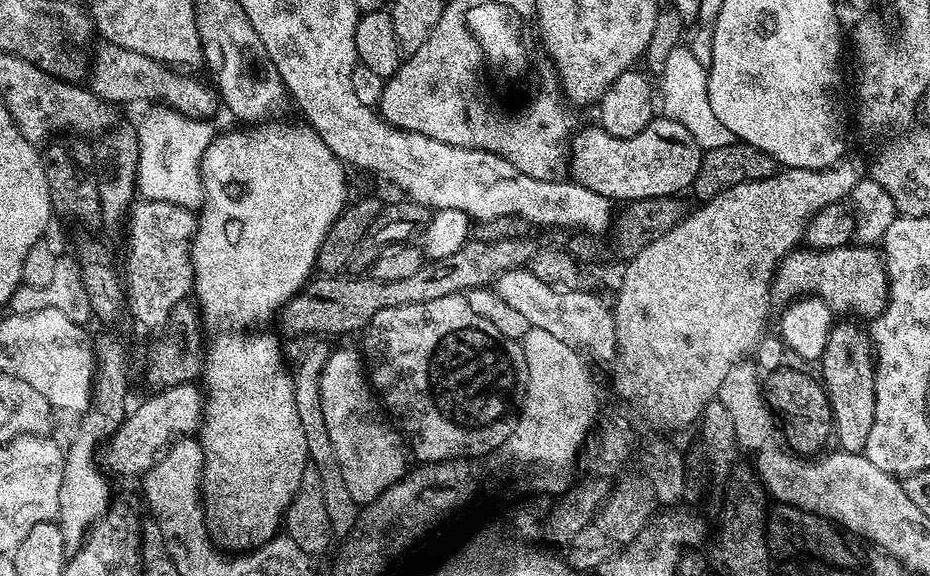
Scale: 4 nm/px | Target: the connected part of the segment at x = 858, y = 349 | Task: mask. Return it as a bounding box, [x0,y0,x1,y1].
[818,323,876,453]

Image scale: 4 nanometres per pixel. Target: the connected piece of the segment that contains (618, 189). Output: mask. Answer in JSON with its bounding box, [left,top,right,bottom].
[570,114,705,202]

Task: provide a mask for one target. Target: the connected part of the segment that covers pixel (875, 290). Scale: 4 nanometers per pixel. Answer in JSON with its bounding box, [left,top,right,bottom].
[772,242,888,318]

